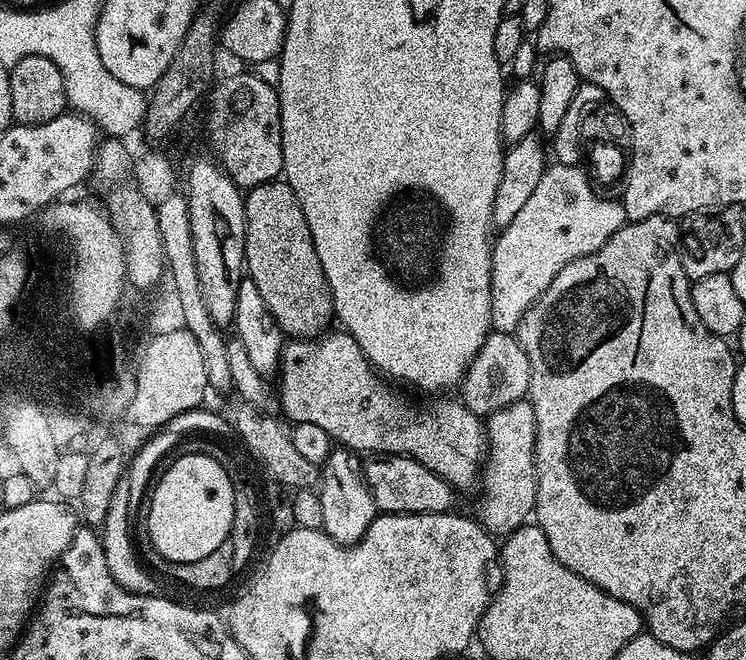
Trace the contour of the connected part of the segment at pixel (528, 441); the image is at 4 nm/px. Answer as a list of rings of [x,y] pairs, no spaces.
[[[527,399],[514,402],[502,410],[492,413],[486,420],[488,433],[488,450],[482,469],[482,488],[484,484],[484,501],[474,511],[475,519],[487,532],[497,537],[507,537],[508,533],[520,527],[533,515],[536,506],[536,477],[534,475],[534,457],[536,455],[536,419],[534,410]]]

